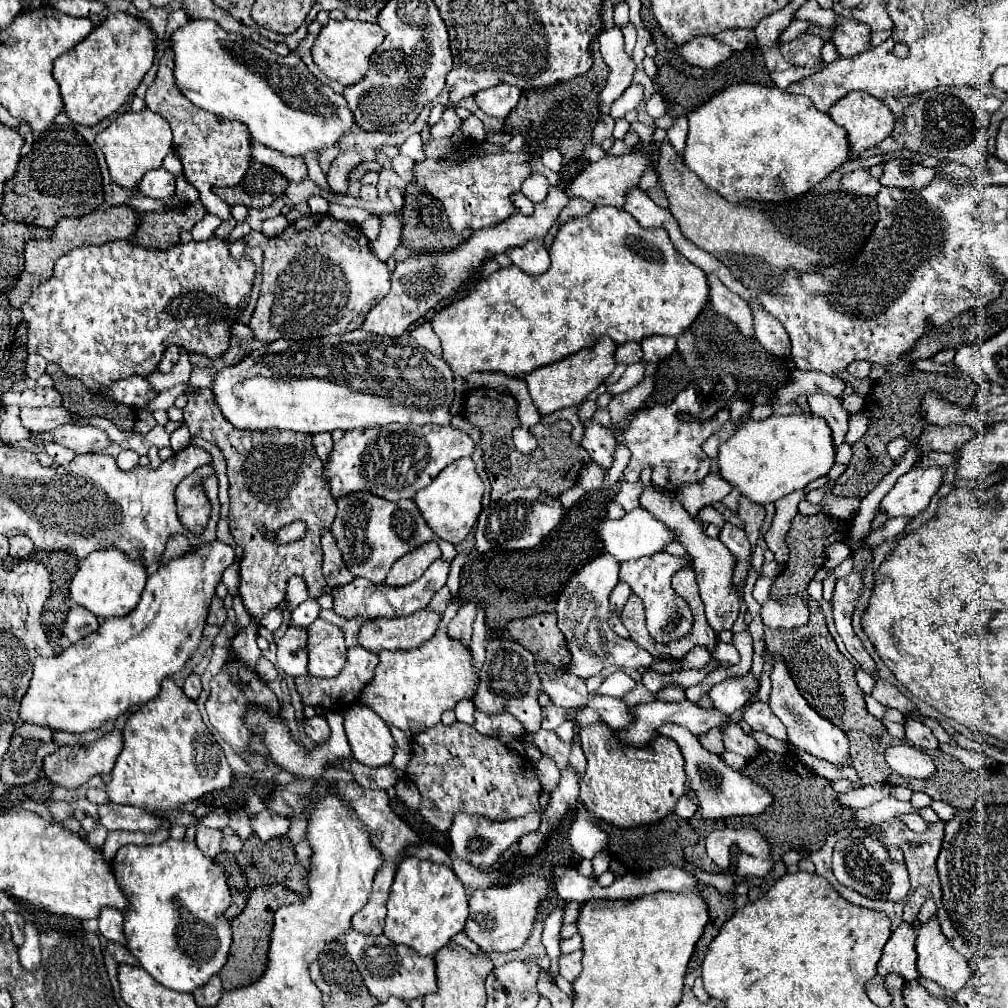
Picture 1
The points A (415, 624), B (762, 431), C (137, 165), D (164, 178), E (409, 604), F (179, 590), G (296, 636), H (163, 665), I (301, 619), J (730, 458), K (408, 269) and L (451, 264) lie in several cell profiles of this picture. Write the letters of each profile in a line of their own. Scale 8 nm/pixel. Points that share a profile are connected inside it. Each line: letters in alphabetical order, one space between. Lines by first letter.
A
B J
C
D
E
F H
G
I
K L

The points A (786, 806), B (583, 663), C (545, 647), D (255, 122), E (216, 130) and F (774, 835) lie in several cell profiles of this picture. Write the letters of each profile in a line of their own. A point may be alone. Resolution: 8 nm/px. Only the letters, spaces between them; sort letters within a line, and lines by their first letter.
A F
B
C
D
E

